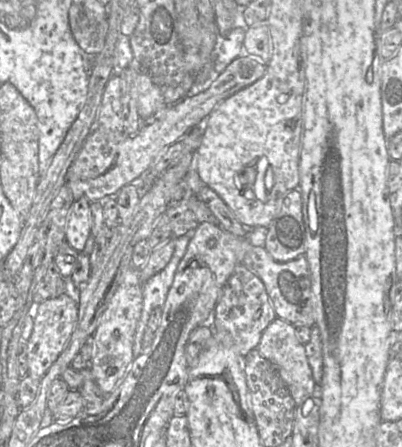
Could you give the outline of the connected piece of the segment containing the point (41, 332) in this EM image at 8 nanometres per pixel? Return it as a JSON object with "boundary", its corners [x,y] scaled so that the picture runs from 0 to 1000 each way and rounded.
{"boundary":[[[174,649],[144,664],[124,667],[90,682],[82,694],[82,738],[65,765],[75,843],[102,850],[164,776],[194,714],[194,651]]]}

